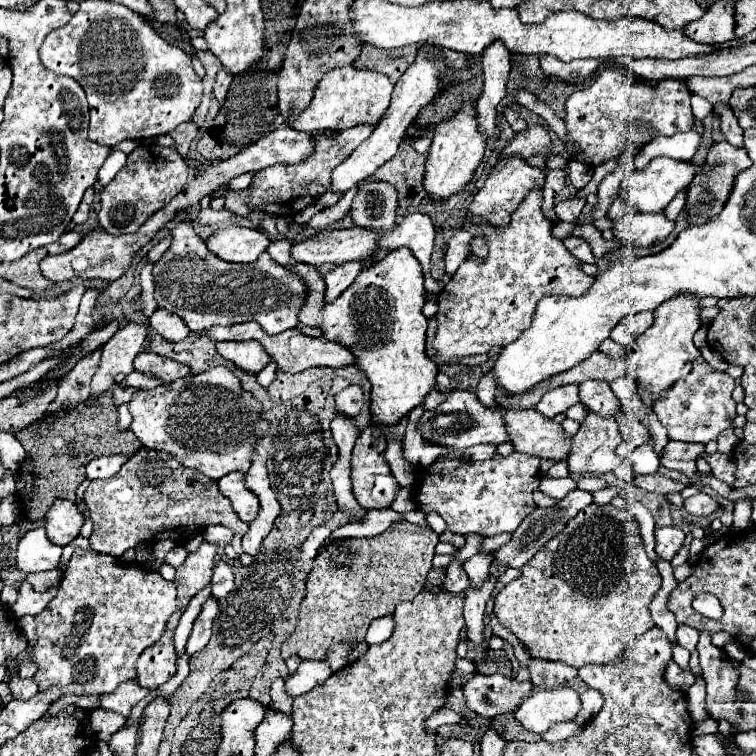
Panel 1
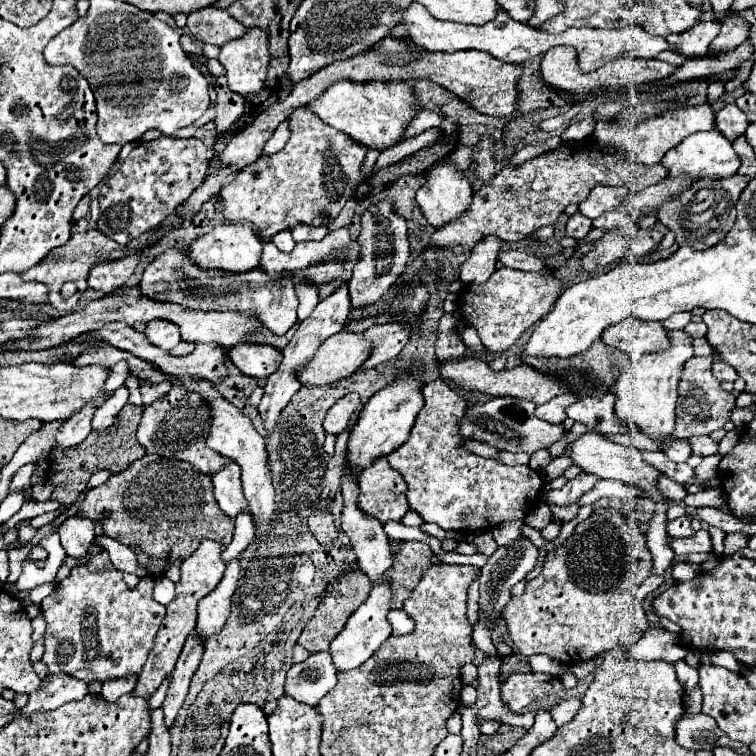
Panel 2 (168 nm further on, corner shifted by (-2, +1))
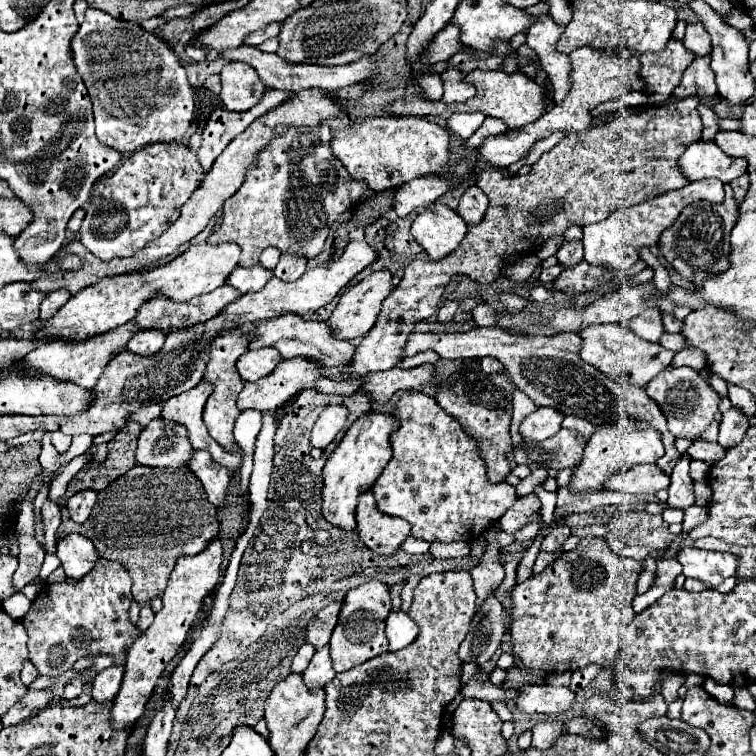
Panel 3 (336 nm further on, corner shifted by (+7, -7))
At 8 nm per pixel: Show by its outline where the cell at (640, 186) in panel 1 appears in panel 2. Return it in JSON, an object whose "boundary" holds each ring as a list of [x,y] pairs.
{"boundary":[[[709,130],[709,132],[697,132],[687,136],[679,146],[669,150],[661,162],[667,170],[669,176],[681,176],[681,174],[691,174],[691,176],[717,176],[717,178],[729,178],[737,174],[737,168],[741,166],[739,156],[735,154],[731,142],[719,132],[719,130]]]}

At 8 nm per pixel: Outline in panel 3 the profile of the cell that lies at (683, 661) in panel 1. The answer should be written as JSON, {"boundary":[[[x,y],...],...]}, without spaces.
{"boundary":[[[638,464],[626,472],[618,472],[606,478],[604,488],[624,490],[630,494],[656,494],[662,488],[670,486],[670,478],[656,464]]]}

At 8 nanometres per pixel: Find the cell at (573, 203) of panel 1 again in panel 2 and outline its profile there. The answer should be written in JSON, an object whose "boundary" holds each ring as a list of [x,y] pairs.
{"boundary":[[[577,212],[575,216],[569,218],[567,228],[565,228],[565,234],[571,236],[571,238],[575,238],[575,240],[581,240],[581,238],[585,238],[589,234],[589,230],[591,230],[591,220],[585,218],[585,216],[581,216]]]}

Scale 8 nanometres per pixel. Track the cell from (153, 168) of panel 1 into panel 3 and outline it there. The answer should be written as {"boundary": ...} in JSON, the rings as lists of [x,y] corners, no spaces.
{"boundary":[[[152,144],[148,148],[142,148],[140,152],[134,152],[130,158],[122,160],[122,164],[110,176],[104,176],[94,184],[90,206],[80,228],[80,242],[100,260],[134,256],[140,248],[144,248],[144,244],[160,236],[168,228],[168,224],[172,224],[180,216],[182,204],[198,188],[200,180],[202,166],[196,158],[196,152],[192,152],[184,144]]]}

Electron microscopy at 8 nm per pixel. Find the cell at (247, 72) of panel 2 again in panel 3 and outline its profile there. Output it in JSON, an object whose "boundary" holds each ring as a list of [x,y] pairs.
{"boundary":[[[228,62],[220,72],[220,80],[220,100],[228,110],[242,112],[252,108],[254,104],[258,104],[266,90],[256,70],[244,62]]]}

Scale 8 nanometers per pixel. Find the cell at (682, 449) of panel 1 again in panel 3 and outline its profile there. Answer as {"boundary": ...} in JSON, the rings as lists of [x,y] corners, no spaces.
{"boundary":[[[694,440],[692,446],[688,448],[688,454],[690,458],[694,460],[704,460],[708,464],[714,464],[718,462],[722,456],[724,456],[724,448],[718,444],[718,442],[706,442],[706,440]]]}

